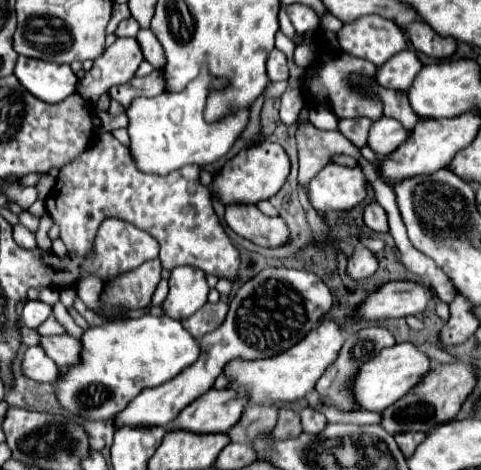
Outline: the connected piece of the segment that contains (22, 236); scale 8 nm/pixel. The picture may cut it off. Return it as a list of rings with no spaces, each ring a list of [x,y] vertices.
[[[15,225],[13,227],[15,229],[15,241],[19,241],[19,245],[23,245],[25,249],[31,249],[31,247],[35,247],[37,243],[35,243],[35,233],[33,231],[29,231],[25,225]]]

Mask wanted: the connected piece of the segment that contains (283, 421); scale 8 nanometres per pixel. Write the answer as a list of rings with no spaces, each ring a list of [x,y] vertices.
[[[285,407],[279,411],[279,421],[273,429],[275,437],[295,437],[295,433],[301,433],[301,423],[299,423],[299,415]]]

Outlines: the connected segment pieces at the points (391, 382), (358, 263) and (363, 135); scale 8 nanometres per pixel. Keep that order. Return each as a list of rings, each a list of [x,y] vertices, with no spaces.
[[[397,343],[383,349],[375,359],[359,369],[357,379],[353,381],[353,393],[359,399],[359,407],[367,411],[383,411],[393,405],[397,399],[407,395],[431,369],[431,359],[413,343]]]
[[[357,247],[355,253],[349,257],[347,275],[353,281],[359,281],[359,279],[371,277],[375,271],[377,271],[377,259],[375,259],[373,251],[369,251],[365,247]]]
[[[361,117],[361,119],[341,119],[339,121],[339,133],[345,135],[357,147],[365,145],[369,127],[371,127],[371,121],[367,121],[365,117]]]

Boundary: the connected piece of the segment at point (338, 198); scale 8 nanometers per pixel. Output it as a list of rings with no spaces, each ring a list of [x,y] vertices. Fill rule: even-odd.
[[[325,165],[309,183],[309,199],[317,211],[345,211],[365,201],[369,183],[359,165]]]

